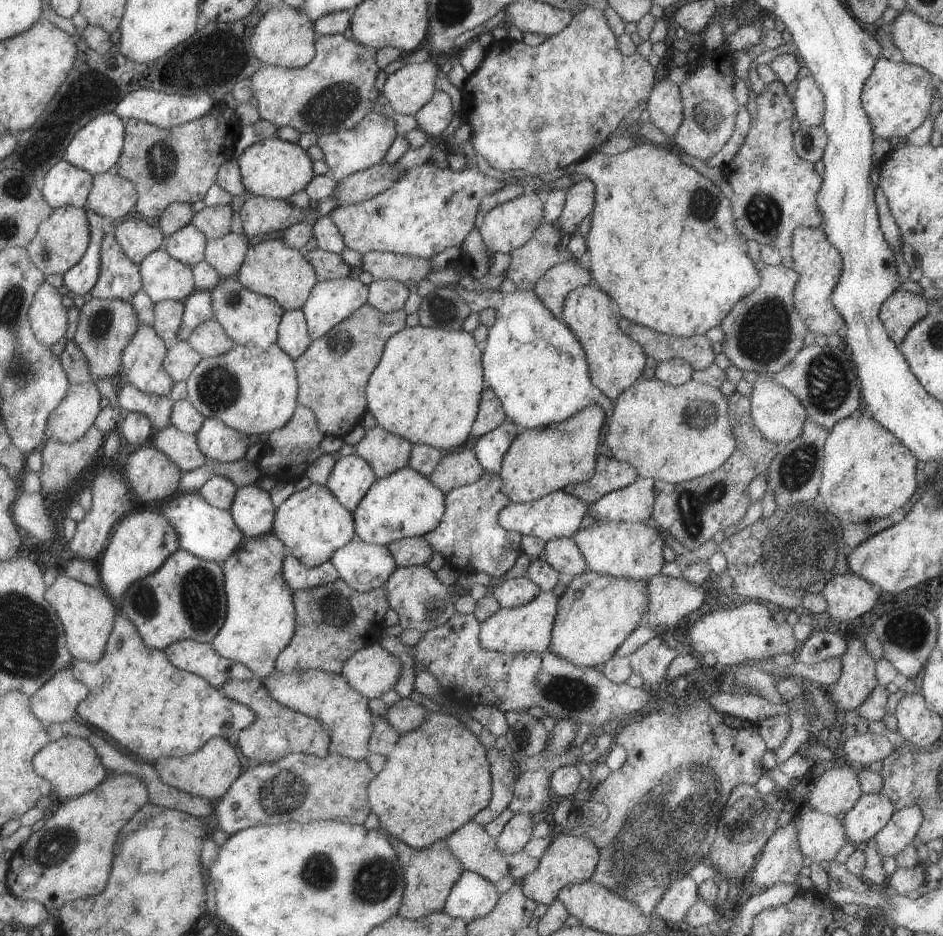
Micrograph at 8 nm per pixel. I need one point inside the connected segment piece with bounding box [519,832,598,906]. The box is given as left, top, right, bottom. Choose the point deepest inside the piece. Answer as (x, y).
(567, 860)

